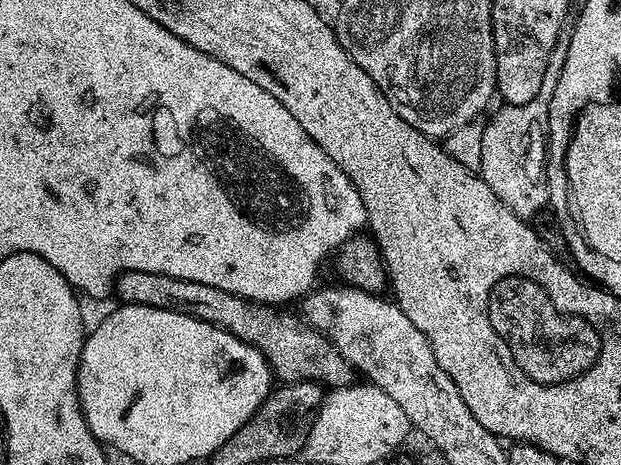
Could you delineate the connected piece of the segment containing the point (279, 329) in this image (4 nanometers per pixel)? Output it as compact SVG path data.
M126 271L118 275L113 292L123 305L145 305L149 309L165 309L169 313L181 313L205 321L237 336L241 341L253 345L271 366L272 376L280 384L317 383L327 389L349 387L353 382L353 368L341 353L337 353L329 340L319 331L308 327L302 318L290 319L270 311L270 306L243 299L240 295L225 293L213 285L201 285L193 281L181 281L177 277L162 275L156 271L141 273Z

